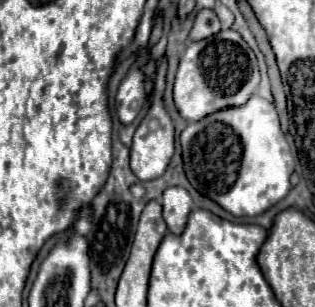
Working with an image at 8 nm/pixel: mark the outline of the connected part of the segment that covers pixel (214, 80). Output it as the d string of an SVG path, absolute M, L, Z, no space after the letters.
M223 29L217 35L191 43L181 59L173 87L173 99L185 121L201 121L203 117L227 107L241 107L257 91L261 81L257 57L235 29Z

